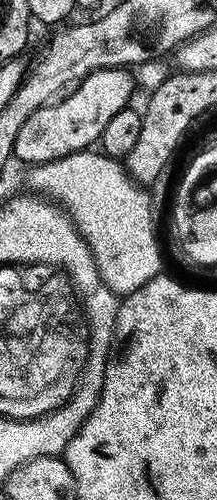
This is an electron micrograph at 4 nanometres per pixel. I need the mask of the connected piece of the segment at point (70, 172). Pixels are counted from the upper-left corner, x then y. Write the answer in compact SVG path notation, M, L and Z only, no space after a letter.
M97 149L76 151L67 157L59 157L50 163L30 166L28 190L48 197L67 212L77 230L87 241L103 281L119 297L135 293L147 281L162 274L161 247L157 244L157 227L153 224L153 207L142 184L135 182L118 160Z

